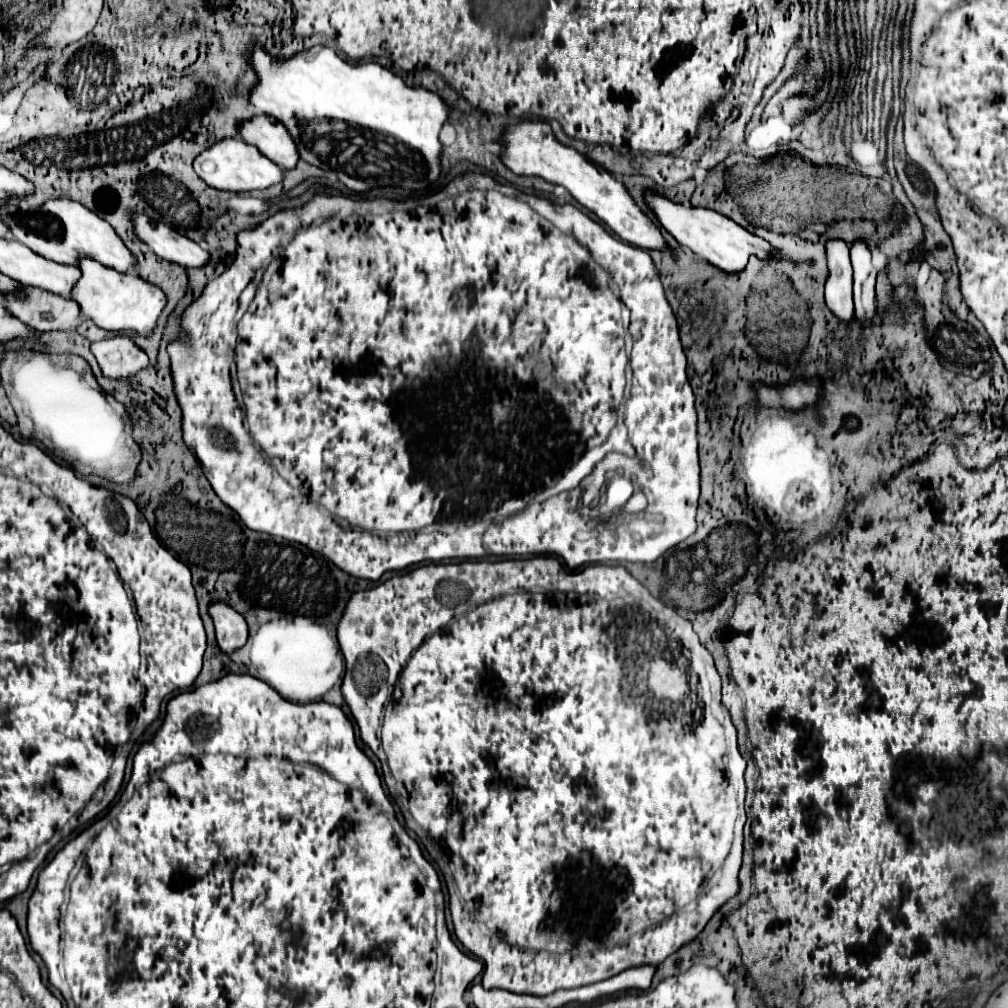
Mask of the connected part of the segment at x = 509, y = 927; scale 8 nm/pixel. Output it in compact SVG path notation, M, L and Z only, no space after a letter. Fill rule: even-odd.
M532 556L528 559L508 558L494 562L486 560L486 562L460 562L460 564L424 564L424 566L418 566L416 570L412 570L408 574L396 574L396 576L388 578L386 582L382 582L380 586L372 588L372 590L354 592L350 602L346 604L346 614L342 616L342 620L338 624L338 642L340 642L340 650L344 654L344 660L346 660L346 676L344 676L344 684L342 684L344 700L346 700L346 704L350 704L350 712L352 712L352 716L354 716L358 728L360 728L360 738L378 757L385 757L386 755L387 770L382 765L384 782L389 790L389 795L400 807L406 827L415 833L419 842L425 846L428 852L442 851L444 854L443 859L440 858L436 861L449 891L449 909L450 914L452 914L454 933L474 956L478 956L482 960L482 964L484 964L482 986L486 986L486 990L504 988L504 990L510 990L510 992L516 992L516 994L548 996L556 990L572 990L572 988L580 988L580 986L588 986L588 984L608 980L608 978L620 974L622 970L642 966L642 962L654 962L654 966L658 966L670 954L674 954L682 944L696 938L704 930L704 926L708 924L712 914L726 900L730 900L732 896L738 894L738 870L740 870L740 862L742 862L742 830L734 828L734 818L738 816L738 806L734 806L736 792L734 792L734 788L730 788L730 782L728 782L726 774L740 774L740 768L736 768L738 770L736 772L730 764L730 770L728 770L726 762L746 762L746 760L740 760L742 756L740 756L738 746L736 746L736 728L732 726L728 710L720 702L720 676L714 668L714 660L712 660L710 652L700 644L700 640L694 634L692 624L688 620L680 618L672 608L668 608L659 598L650 596L647 589L649 587L648 581L646 582L647 584L644 580L637 580L625 566L620 565L591 564L585 566L582 570L571 572L562 568L558 559L552 556ZM396 680L398 680L398 690L400 692L398 694L392 692L392 698L390 698L390 690L394 690ZM712 862L722 862L722 864L716 870L702 868L702 866L712 864Z

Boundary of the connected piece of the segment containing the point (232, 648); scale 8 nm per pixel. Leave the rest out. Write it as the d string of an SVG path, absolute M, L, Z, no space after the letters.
M216 602L214 606L210 606L210 616L214 620L216 640L222 652L232 654L246 644L248 626L236 610L230 610L230 606L222 606L222 602Z

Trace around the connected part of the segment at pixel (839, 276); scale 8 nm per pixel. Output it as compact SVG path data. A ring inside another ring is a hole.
M830 240L826 244L828 268L830 276L826 280L826 304L832 314L842 324L852 324L854 302L852 302L852 264L850 264L850 248L842 240Z

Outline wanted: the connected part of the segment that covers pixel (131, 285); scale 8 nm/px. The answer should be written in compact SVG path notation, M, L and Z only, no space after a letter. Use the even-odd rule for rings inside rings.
M90 258L82 260L82 278L72 290L70 298L78 300L80 310L86 318L98 324L104 330L112 332L136 332L144 338L152 336L158 326L158 320L166 308L166 294L158 286L150 286L136 274L118 274Z

